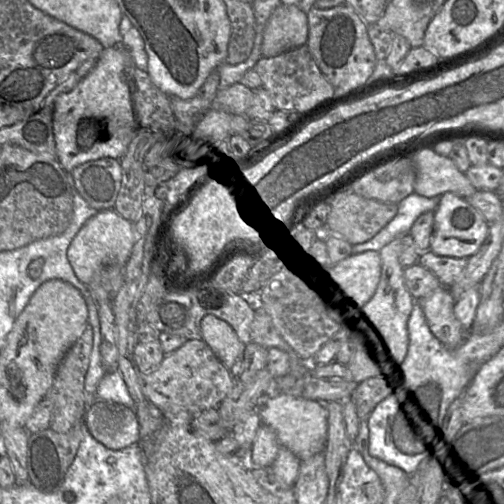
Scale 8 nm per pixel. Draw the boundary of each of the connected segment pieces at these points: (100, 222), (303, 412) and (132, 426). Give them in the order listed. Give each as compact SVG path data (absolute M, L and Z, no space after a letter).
M113 208L100 210L72 239L67 250L67 258L76 277L82 283L89 284L103 267L124 266L132 253L134 244L134 223L124 219Z
M279 395L267 400L259 410L259 415L261 424L276 433L280 446L293 452L301 462L324 451L327 440L327 410L321 403Z
M94 401L86 409L84 422L92 437L109 449L121 450L140 442L136 413L122 404Z

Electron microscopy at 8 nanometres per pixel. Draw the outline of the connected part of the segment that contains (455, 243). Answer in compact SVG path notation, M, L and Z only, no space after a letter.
M455 193L442 194L434 213L430 250L437 255L469 258L479 250L488 235L490 224L483 215L466 198Z

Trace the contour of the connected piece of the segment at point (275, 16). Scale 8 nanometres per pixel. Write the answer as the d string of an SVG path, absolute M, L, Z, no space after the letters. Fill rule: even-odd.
M281 4L270 15L263 33L263 57L274 57L288 50L306 45L308 18L306 9Z

